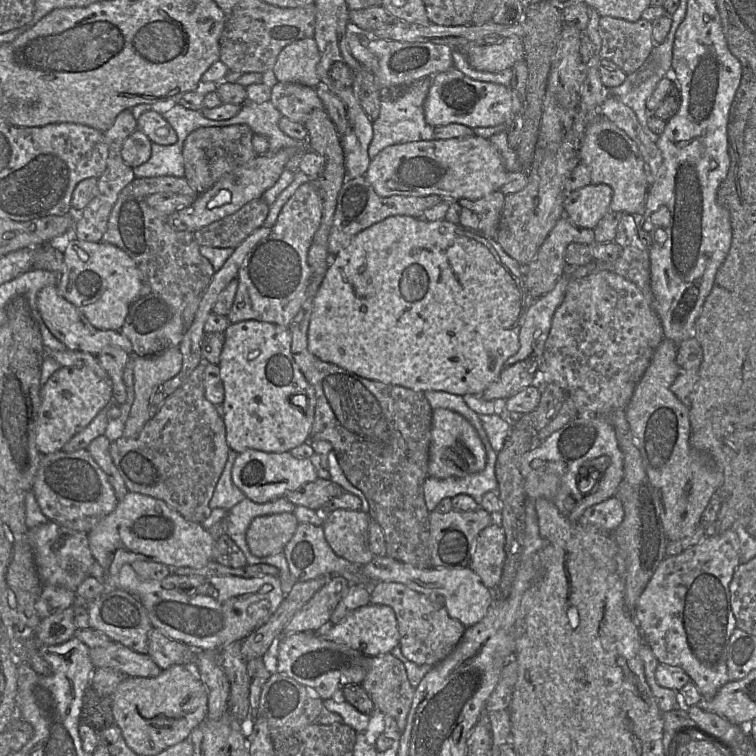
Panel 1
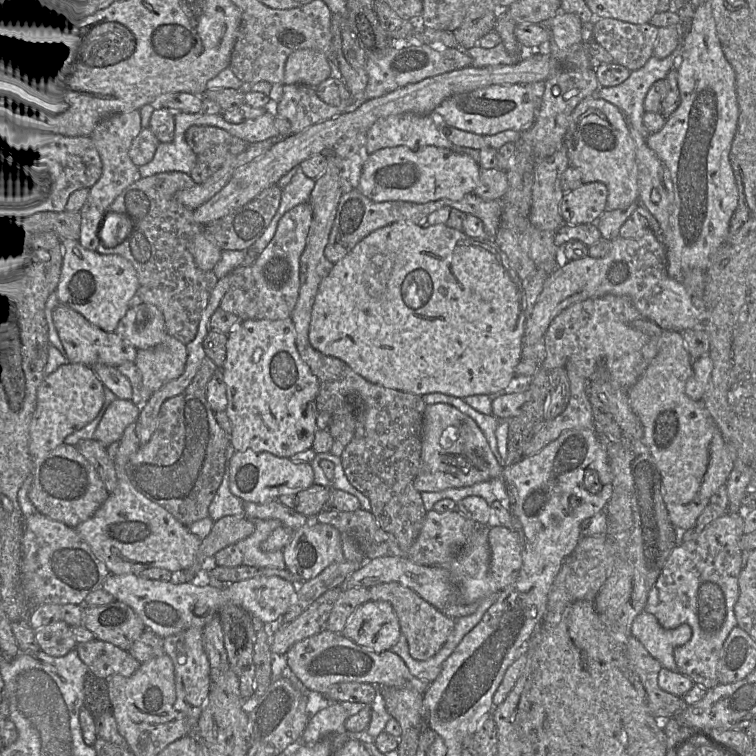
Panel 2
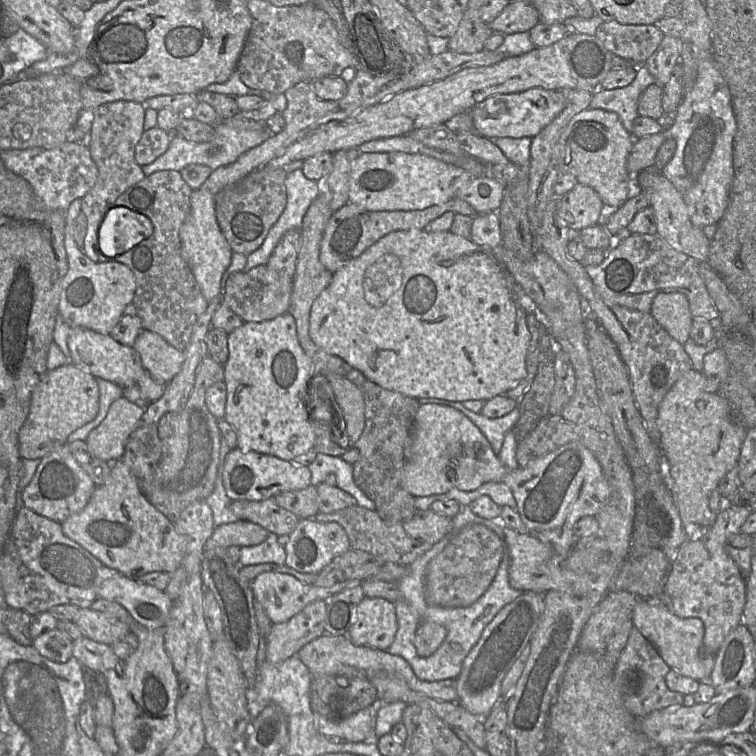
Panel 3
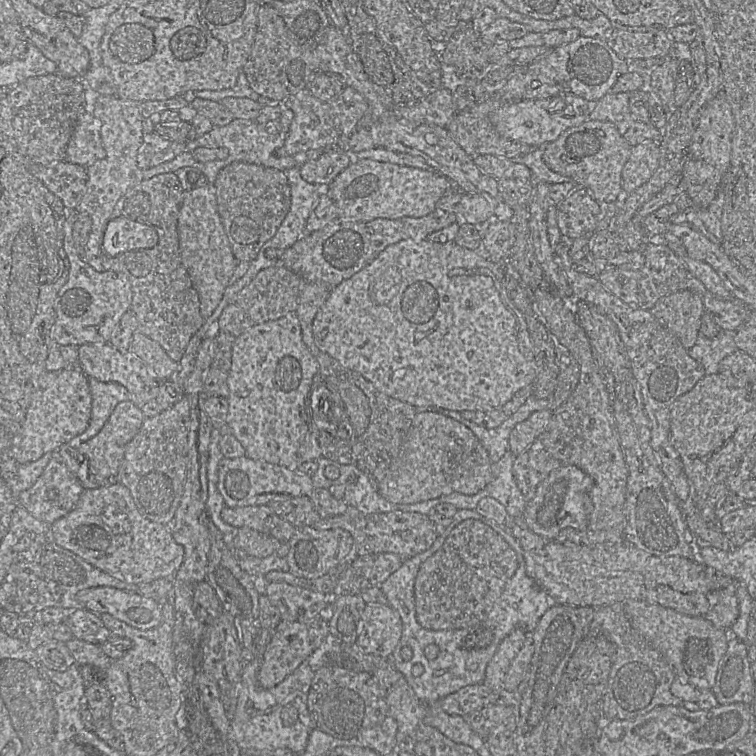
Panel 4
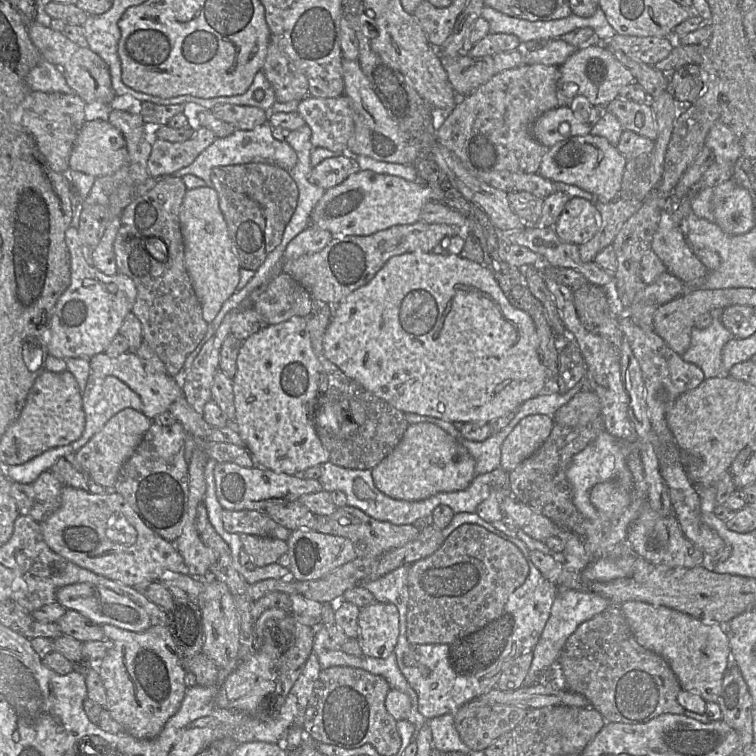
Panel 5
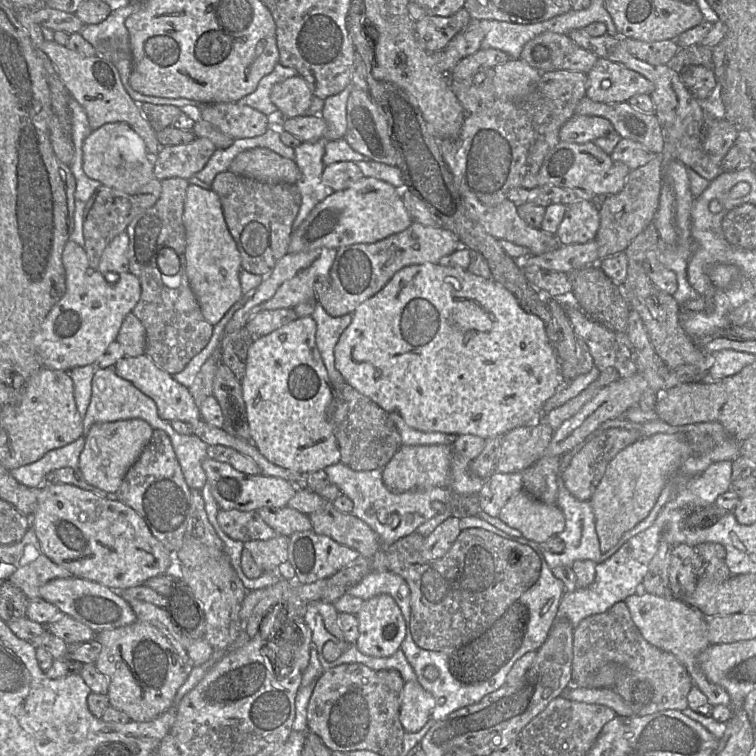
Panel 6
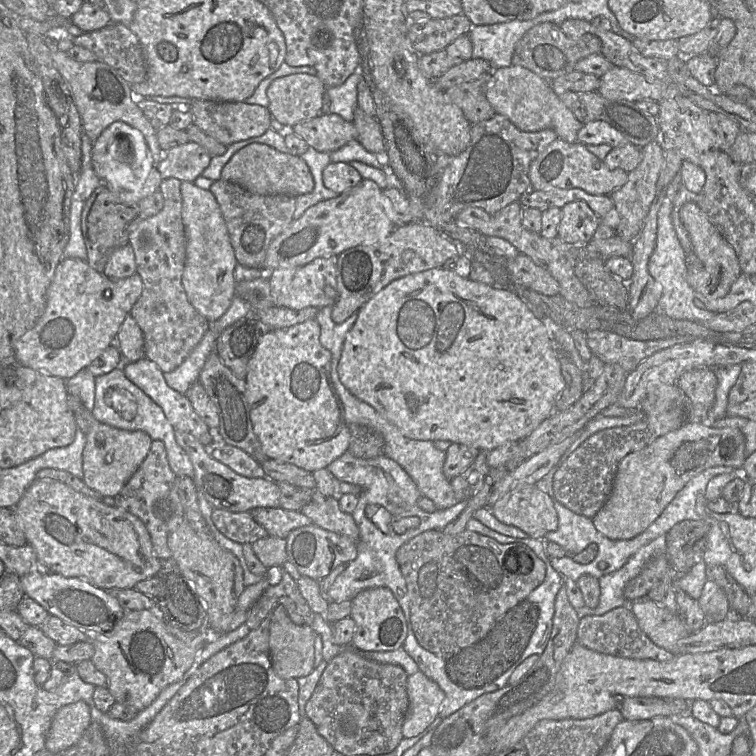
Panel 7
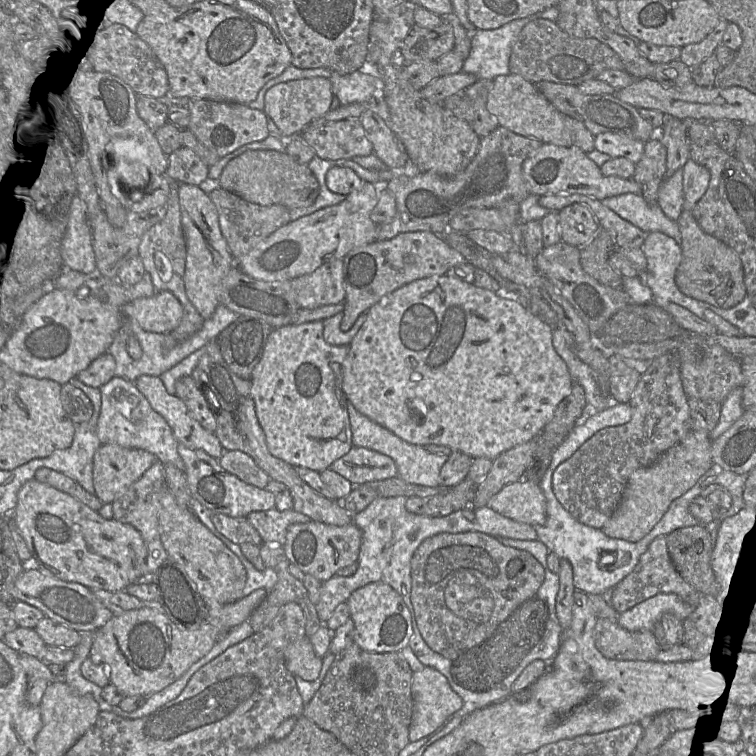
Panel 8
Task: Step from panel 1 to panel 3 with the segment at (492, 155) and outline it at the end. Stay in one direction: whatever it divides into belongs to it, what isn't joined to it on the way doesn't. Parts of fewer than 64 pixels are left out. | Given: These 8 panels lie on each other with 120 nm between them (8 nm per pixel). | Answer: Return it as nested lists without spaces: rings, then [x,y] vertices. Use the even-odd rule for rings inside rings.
[[[388,152],[388,153],[360,153],[351,163],[349,181],[348,181],[348,202],[356,204],[363,209],[369,211],[412,211],[423,210],[430,206],[439,205],[447,202],[451,198],[456,197],[456,193],[467,186],[472,177],[461,167],[454,164],[445,163],[433,157],[423,154],[408,154],[403,152]]]

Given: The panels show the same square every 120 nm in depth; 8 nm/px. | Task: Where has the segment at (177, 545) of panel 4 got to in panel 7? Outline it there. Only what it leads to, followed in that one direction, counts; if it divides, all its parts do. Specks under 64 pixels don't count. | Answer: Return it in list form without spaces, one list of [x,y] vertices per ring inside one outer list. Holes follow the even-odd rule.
[[[36,479],[15,506],[27,542],[35,549],[40,565],[51,573],[77,577],[106,591],[129,589],[156,576],[163,561],[154,553],[150,534],[140,518],[117,506],[108,506],[54,479]]]

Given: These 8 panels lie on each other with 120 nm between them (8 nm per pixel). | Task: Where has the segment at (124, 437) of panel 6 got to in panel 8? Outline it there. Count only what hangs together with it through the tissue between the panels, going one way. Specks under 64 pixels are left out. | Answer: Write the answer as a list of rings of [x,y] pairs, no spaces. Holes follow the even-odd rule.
[[[102,444],[93,460],[94,494],[103,504],[112,504],[156,460],[156,456],[146,450]]]

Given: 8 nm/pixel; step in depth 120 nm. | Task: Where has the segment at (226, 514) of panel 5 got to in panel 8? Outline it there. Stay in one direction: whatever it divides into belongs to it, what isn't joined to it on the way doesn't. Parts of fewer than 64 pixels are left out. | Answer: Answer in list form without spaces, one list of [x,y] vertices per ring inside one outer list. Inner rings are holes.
[[[212,513],[211,521],[216,529],[236,544],[252,543],[260,546],[263,540],[247,517],[231,517],[222,513]]]

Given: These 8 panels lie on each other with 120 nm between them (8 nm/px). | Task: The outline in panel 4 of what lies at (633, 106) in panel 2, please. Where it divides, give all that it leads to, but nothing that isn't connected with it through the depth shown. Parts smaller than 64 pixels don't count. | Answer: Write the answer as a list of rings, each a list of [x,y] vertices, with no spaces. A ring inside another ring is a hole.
[[[607,92],[591,103],[589,120],[609,122],[621,135],[626,137],[626,133],[635,123],[630,110],[630,102],[634,94]]]

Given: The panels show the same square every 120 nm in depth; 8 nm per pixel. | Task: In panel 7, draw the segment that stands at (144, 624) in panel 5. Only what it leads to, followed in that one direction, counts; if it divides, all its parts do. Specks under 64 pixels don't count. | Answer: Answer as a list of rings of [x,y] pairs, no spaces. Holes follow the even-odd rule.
[[[33,572],[21,577],[21,582],[26,597],[39,603],[51,616],[56,616],[87,634],[110,631],[126,612],[108,591],[77,577]]]

